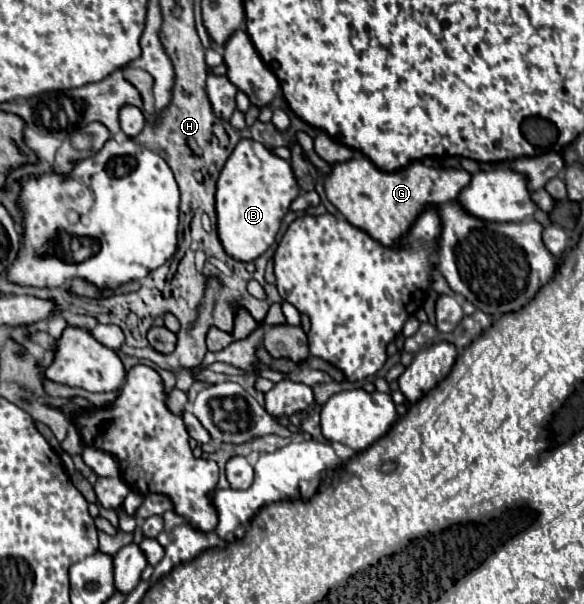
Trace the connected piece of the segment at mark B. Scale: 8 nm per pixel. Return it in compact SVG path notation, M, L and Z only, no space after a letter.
M241 139L221 169L215 193L217 235L225 253L237 261L253 261L263 255L273 245L281 227L281 217L285 217L297 195L299 185L291 165L275 157L261 143Z

